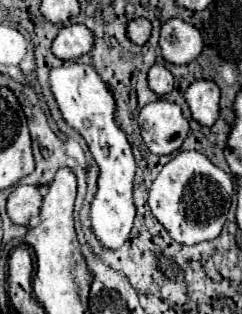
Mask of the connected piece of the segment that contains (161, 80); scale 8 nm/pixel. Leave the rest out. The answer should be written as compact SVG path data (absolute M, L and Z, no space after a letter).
M154 65L154 67L148 71L148 87L150 87L156 95L164 97L164 95L168 95L168 93L172 91L172 87L174 87L174 77L172 77L172 73L170 73L164 65Z

